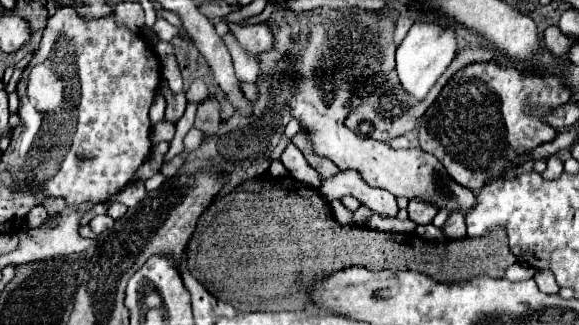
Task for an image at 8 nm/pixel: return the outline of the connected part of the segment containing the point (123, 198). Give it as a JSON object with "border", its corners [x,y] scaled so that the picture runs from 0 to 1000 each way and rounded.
{"border":[[[235,560],[235,566],[221,566],[214,585],[207,585],[207,591],[197,597],[197,603],[190,603],[187,622],[211,622],[211,628],[218,628],[218,634],[231,634],[235,622],[242,622],[242,609],[245,609],[249,597],[252,597],[249,566]]]}

